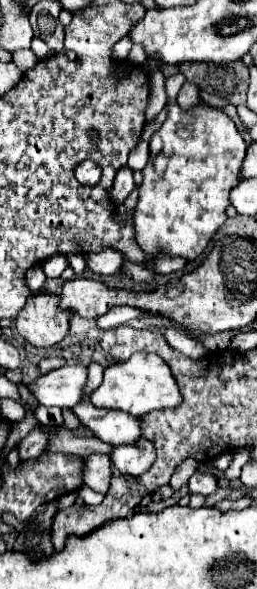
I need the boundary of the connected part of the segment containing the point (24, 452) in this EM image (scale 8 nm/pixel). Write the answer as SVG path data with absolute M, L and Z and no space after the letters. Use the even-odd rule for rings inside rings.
M40 429L32 431L32 433L30 433L28 437L24 437L24 439L18 443L18 447L16 447L20 461L28 461L28 459L40 457L40 455L44 453L46 443L48 443L48 433L42 433Z

